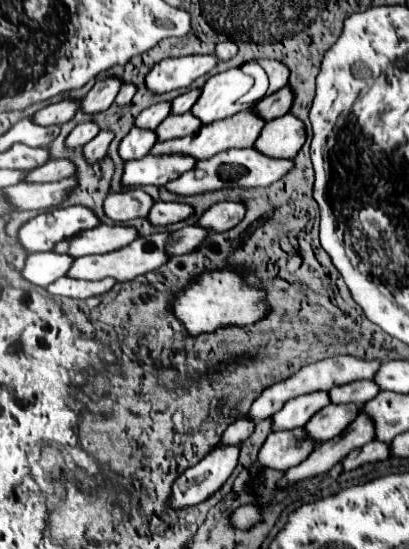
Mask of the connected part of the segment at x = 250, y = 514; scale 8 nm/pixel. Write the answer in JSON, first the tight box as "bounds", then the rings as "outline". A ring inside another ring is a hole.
{"bounds":[233,508,261,528],"outline":[[[239,508],[237,512],[233,512],[233,526],[251,528],[257,522],[257,516],[261,516],[257,508]]]}

